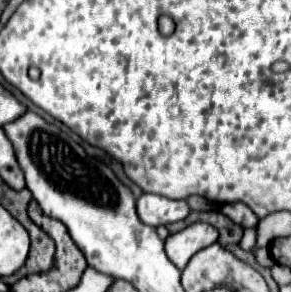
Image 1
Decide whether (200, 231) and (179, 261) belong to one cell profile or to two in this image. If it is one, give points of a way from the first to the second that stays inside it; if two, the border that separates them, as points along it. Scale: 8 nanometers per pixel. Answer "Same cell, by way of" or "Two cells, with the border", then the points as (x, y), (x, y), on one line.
Same cell, by way of (192, 246)

